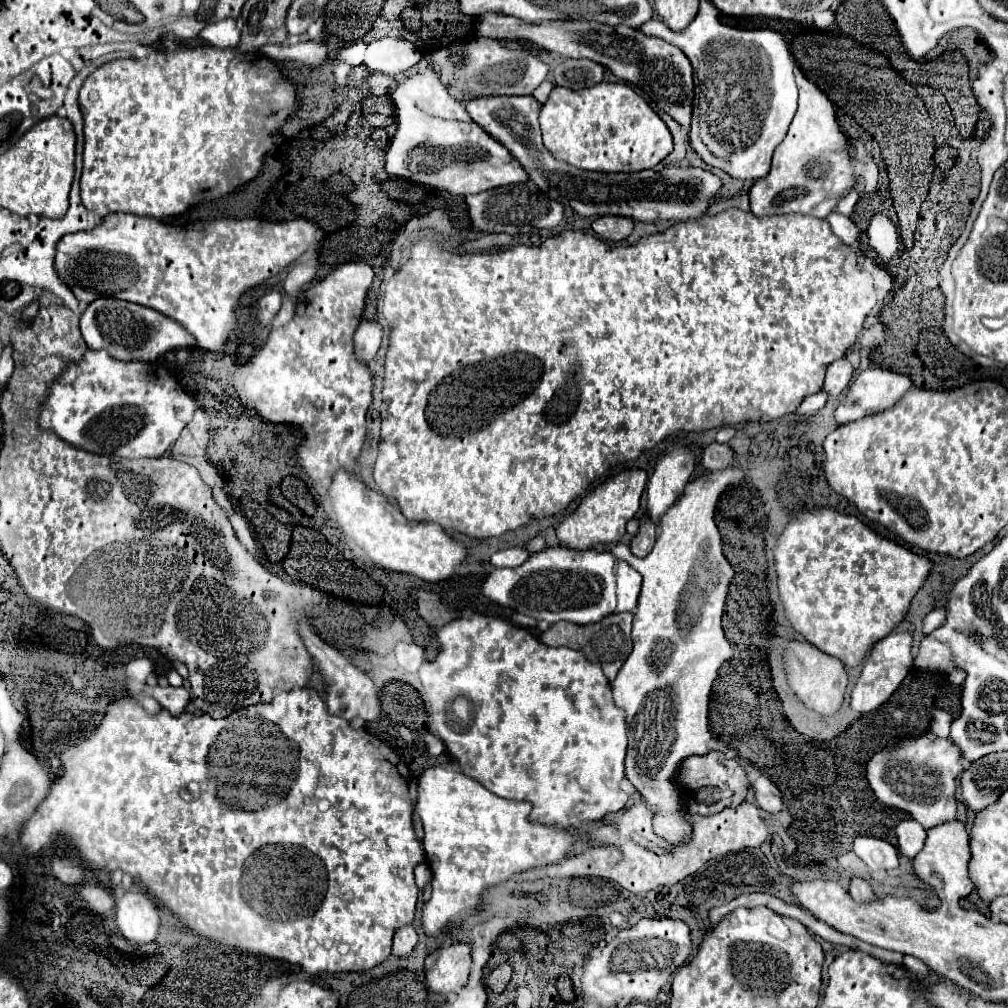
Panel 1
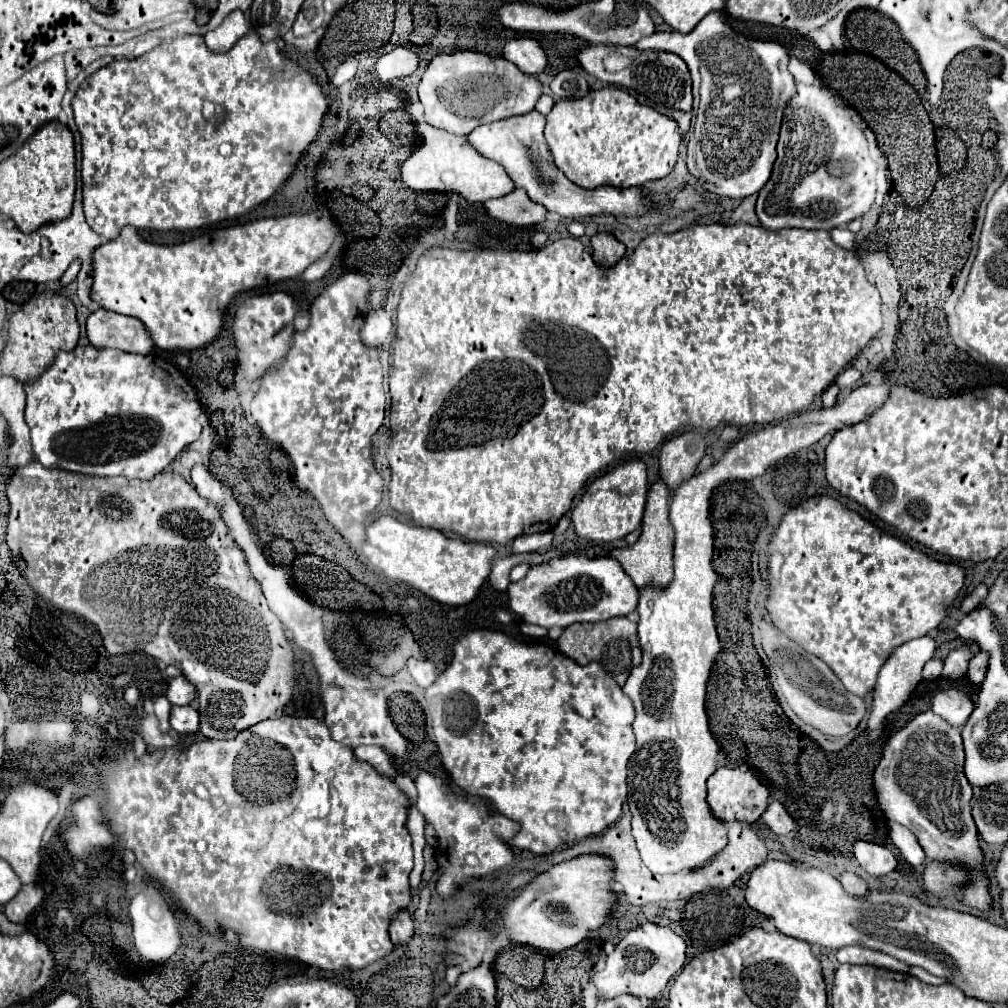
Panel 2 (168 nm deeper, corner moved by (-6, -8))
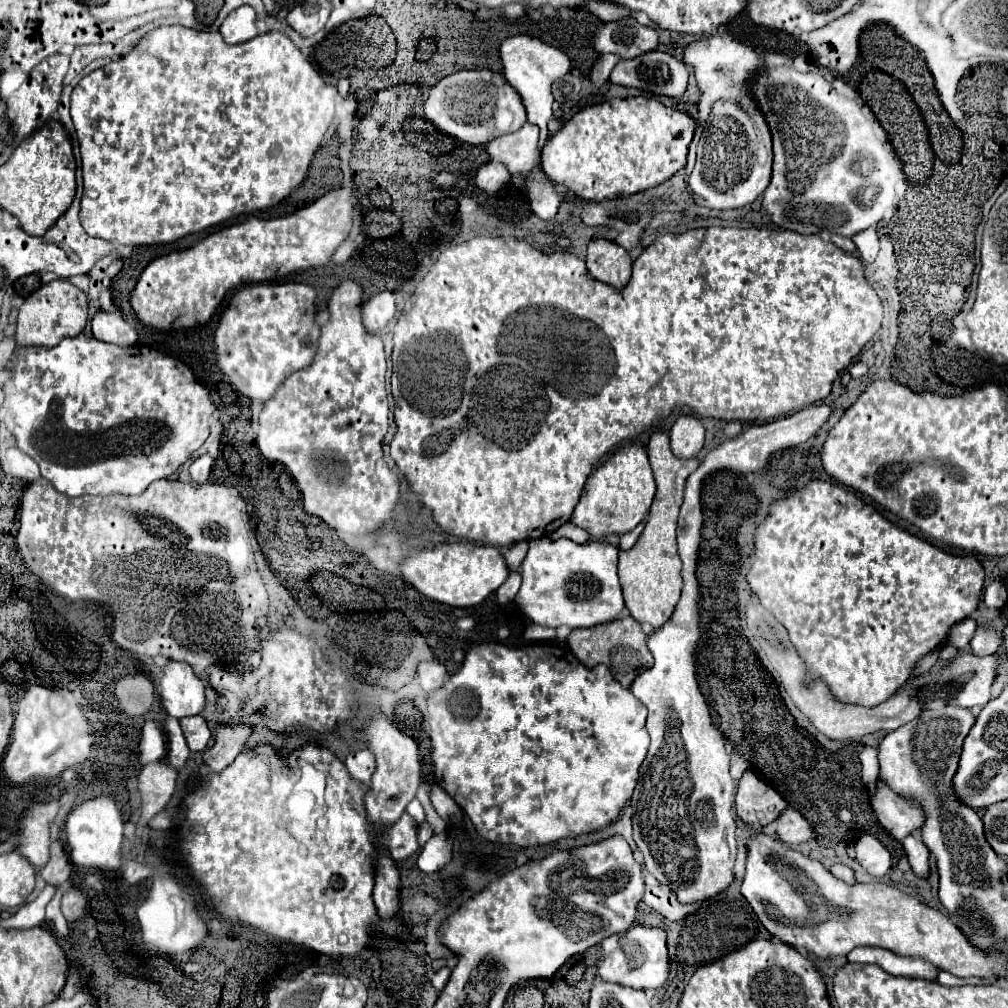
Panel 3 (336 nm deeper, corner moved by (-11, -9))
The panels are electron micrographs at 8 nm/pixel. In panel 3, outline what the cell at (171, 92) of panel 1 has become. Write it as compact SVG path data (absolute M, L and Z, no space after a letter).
M181 25L157 27L149 31L145 37L141 37L131 53L127 53L119 61L111 61L105 67L85 75L71 93L71 119L77 133L83 167L83 197L79 211L81 225L91 237L99 237L105 241L117 241L121 245L131 247L157 245L177 241L189 233L199 233L207 227L219 225L239 215L249 215L253 211L273 207L279 201L283 201L305 179L309 163L317 147L321 145L329 125L335 119L337 103L341 103L337 87L327 85L319 77L319 73L313 69L307 57L303 57L303 53L293 45L293 41L285 33L269 31L239 45L225 45L221 33L197 31Z

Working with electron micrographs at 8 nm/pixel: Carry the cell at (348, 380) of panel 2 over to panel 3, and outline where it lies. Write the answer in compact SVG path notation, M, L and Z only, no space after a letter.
M343 281L333 291L329 299L331 319L321 331L313 365L287 377L287 381L279 387L279 393L275 393L273 401L267 401L259 417L257 447L267 461L285 465L285 471L291 475L303 495L303 505L309 515L319 517L331 529L341 533L379 535L377 545L387 547L389 557L395 563L401 563L409 555L409 549L403 545L397 531L385 529L385 523L393 517L399 499L399 479L387 467L381 451L381 441L389 429L386 357L381 339L371 335L361 323L361 303L363 293L355 281Z

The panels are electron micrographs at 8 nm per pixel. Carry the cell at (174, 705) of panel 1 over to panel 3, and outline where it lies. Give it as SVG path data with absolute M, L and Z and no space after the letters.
M195 715L195 717L181 717L179 719L181 723L181 729L183 729L183 735L187 739L187 745L191 751L203 751L211 733L209 733L209 727L205 723L205 719L201 715Z

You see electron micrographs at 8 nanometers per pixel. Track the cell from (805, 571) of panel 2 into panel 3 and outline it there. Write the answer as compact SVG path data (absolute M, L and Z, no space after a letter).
M813 479L803 489L789 491L771 503L765 521L755 531L755 559L747 573L749 589L757 595L761 605L767 611L771 611L779 623L783 623L793 647L797 649L799 657L803 659L803 663L807 667L809 677L823 679L825 685L831 689L831 695L837 701L855 703L855 705L863 705L863 707L875 707L875 705L887 701L901 685L905 685L909 681L913 667L917 665L917 661L923 655L927 655L947 643L949 629L955 623L967 619L977 609L979 599L983 595L983 583L985 583L985 571L973 555L961 557L961 555L951 555L951 553L941 551L939 547L893 525L873 505L867 505L861 499L857 499L857 495L853 491L839 487L835 483L823 481L823 479Z

